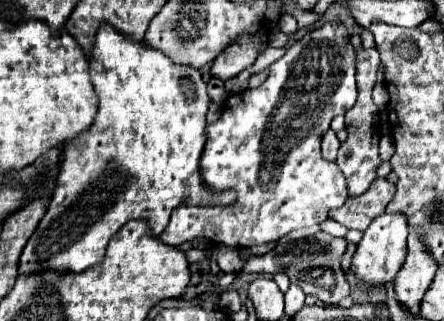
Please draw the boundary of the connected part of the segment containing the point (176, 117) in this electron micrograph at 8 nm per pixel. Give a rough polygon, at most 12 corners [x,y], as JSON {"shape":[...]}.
{"shape":[[103,25],[97,117],[65,145],[19,275],[159,237],[201,187],[197,69]]}

